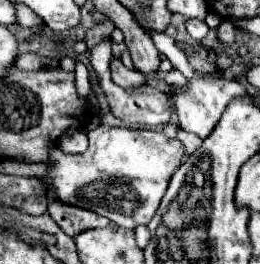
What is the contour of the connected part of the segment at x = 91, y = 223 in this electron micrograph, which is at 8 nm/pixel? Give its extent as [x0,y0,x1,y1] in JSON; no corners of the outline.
[48,200,110,238]

